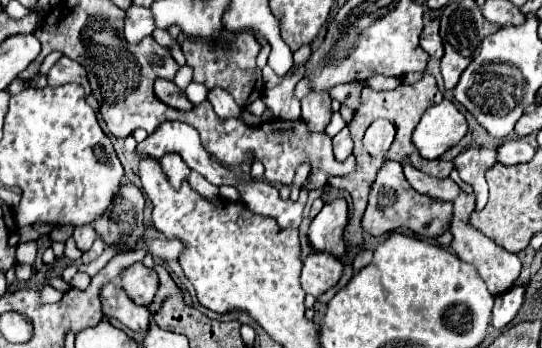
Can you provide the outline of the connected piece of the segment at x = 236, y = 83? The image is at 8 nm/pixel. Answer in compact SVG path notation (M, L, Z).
M243 31L233 35L231 39L221 41L221 45L205 45L201 41L185 39L181 49L187 65L193 69L193 81L203 83L205 87L221 87L233 95L239 107L245 107L253 99L259 99L265 91L265 83L261 79L261 71L255 65L255 57L261 49L259 41L251 31Z

